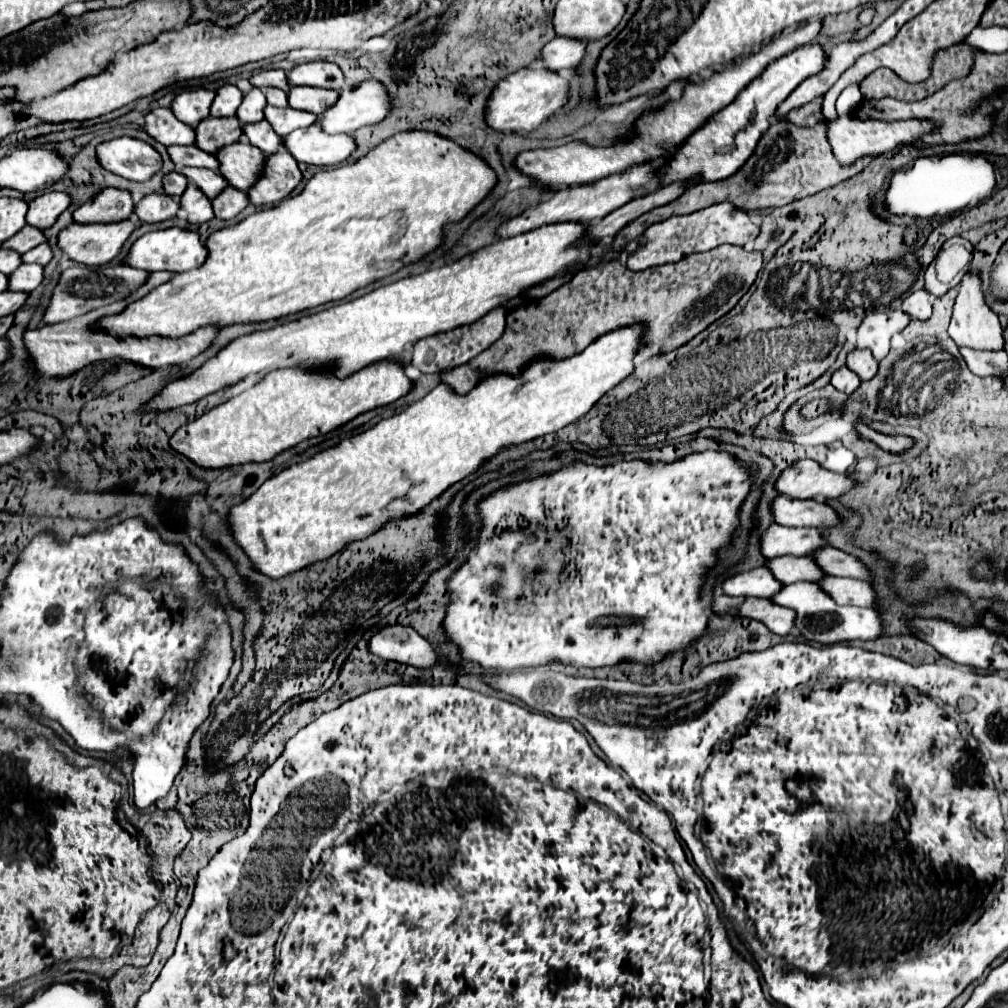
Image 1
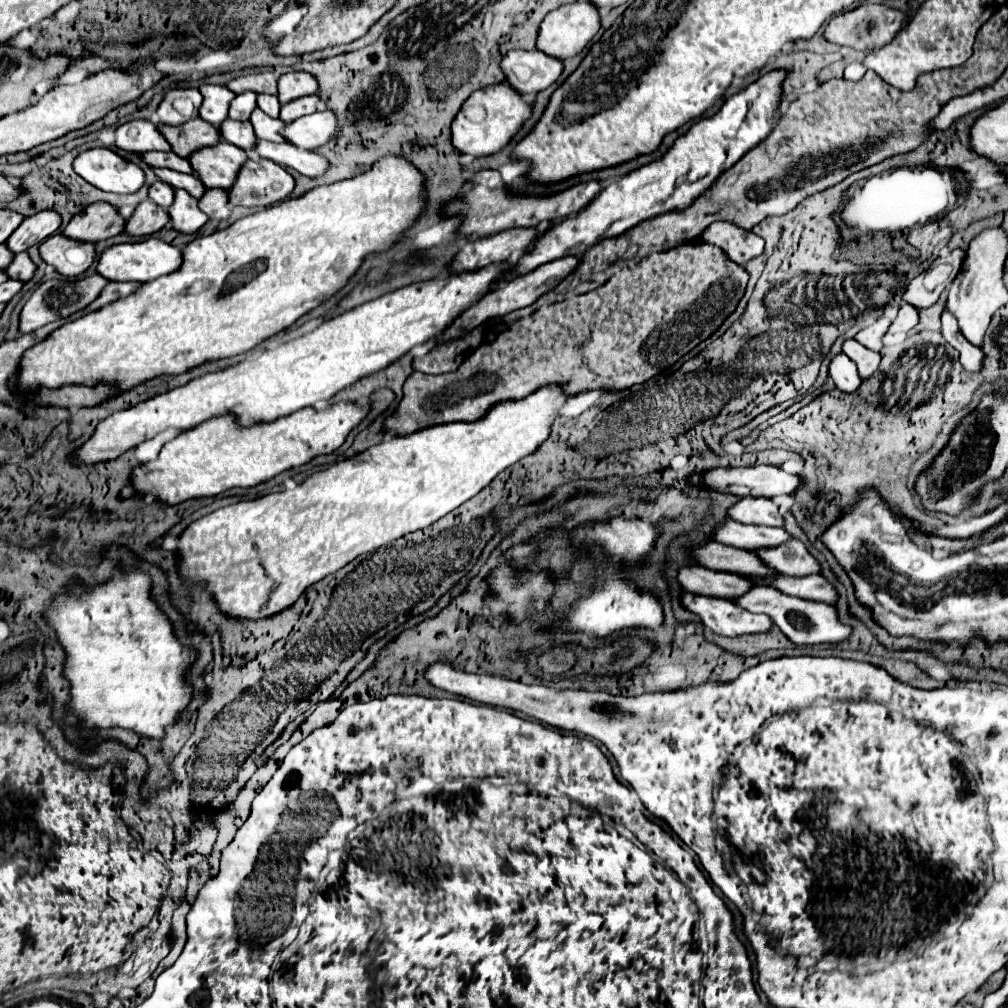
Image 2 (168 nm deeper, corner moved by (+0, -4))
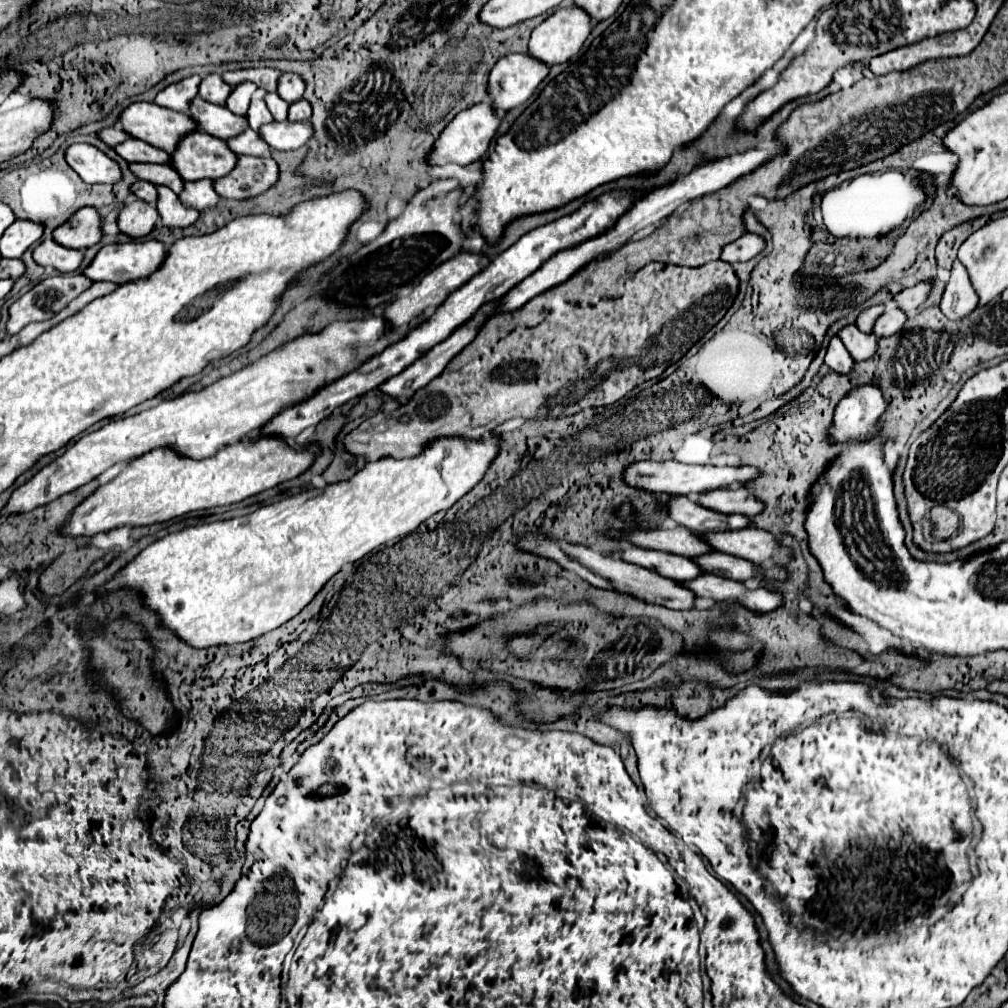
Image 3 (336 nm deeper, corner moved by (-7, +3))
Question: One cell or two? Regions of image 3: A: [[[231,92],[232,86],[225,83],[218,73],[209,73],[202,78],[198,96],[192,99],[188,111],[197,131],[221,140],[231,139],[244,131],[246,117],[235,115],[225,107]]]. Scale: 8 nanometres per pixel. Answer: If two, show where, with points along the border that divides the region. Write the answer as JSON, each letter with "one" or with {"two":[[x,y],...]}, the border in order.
{"A":{"two":[[198,96],[211,102],[224,106]]}}

